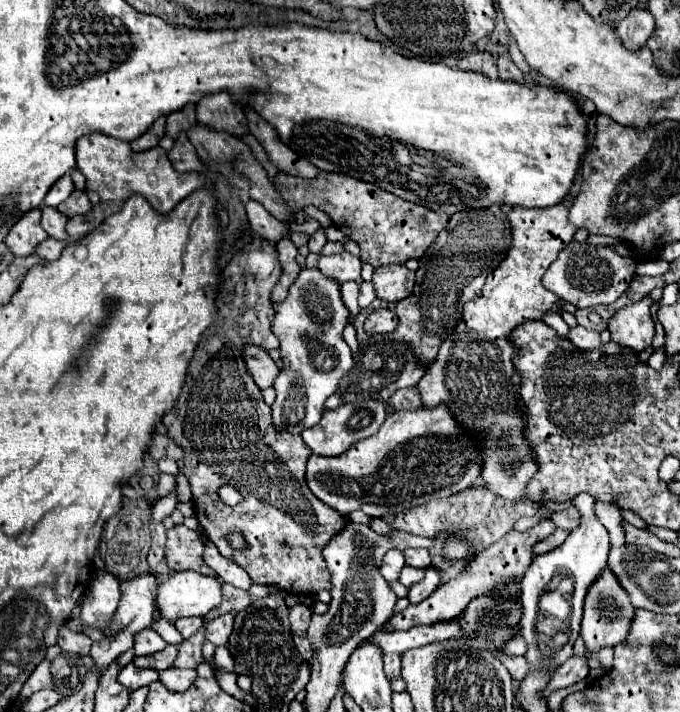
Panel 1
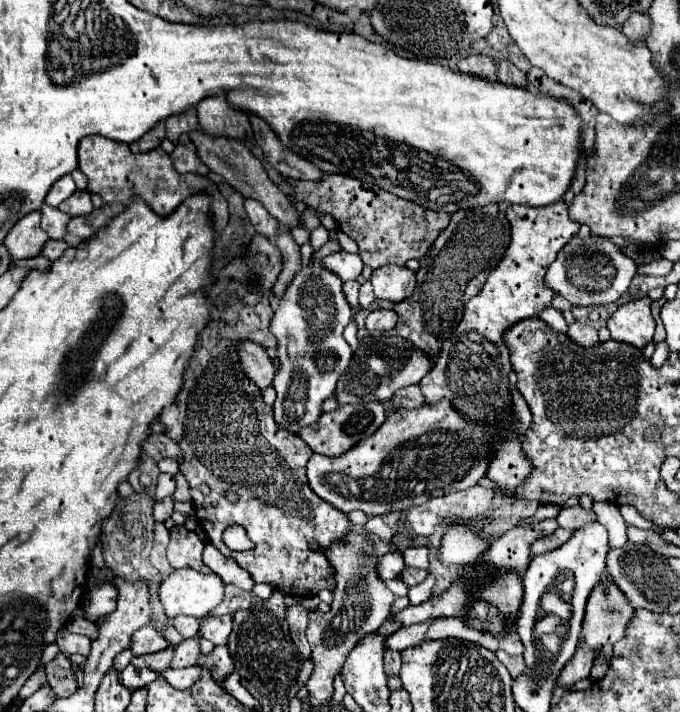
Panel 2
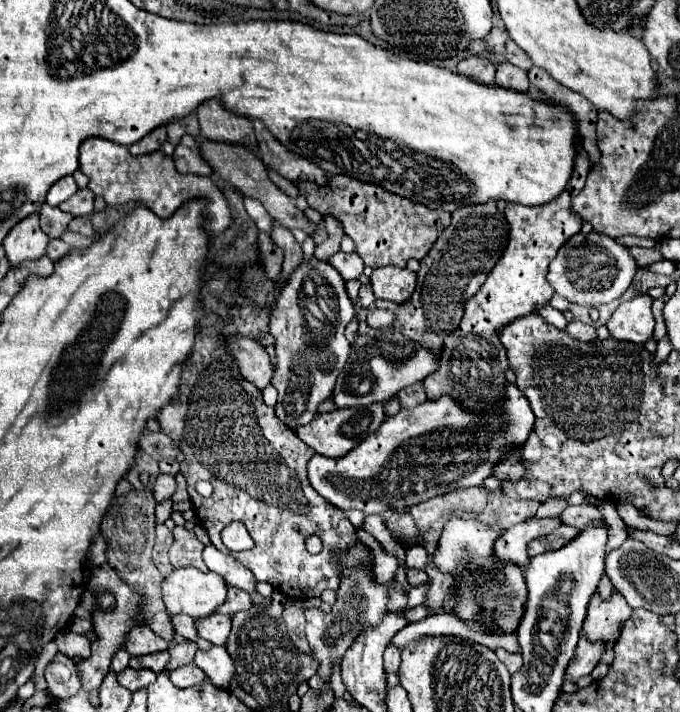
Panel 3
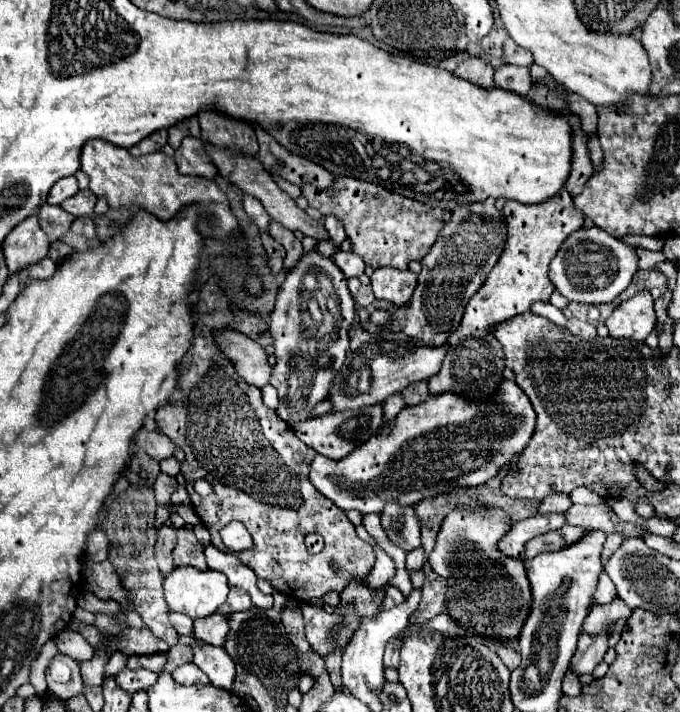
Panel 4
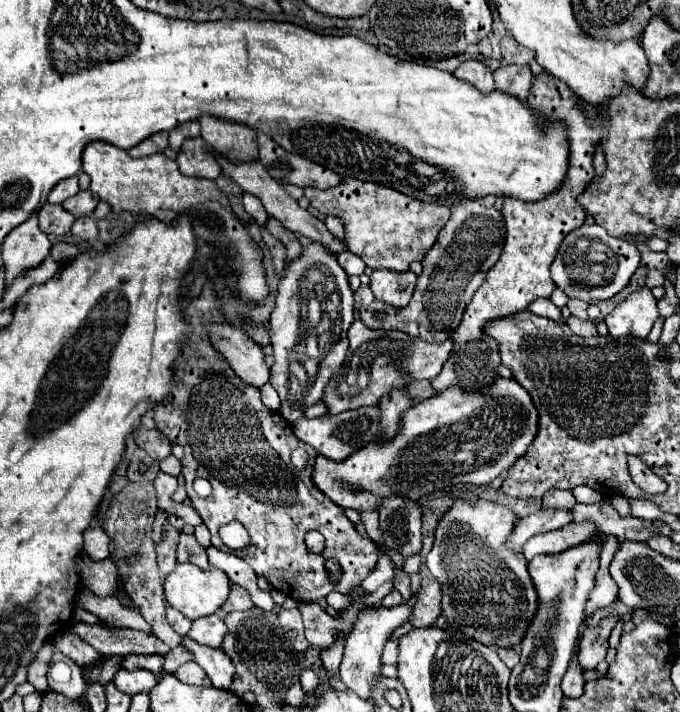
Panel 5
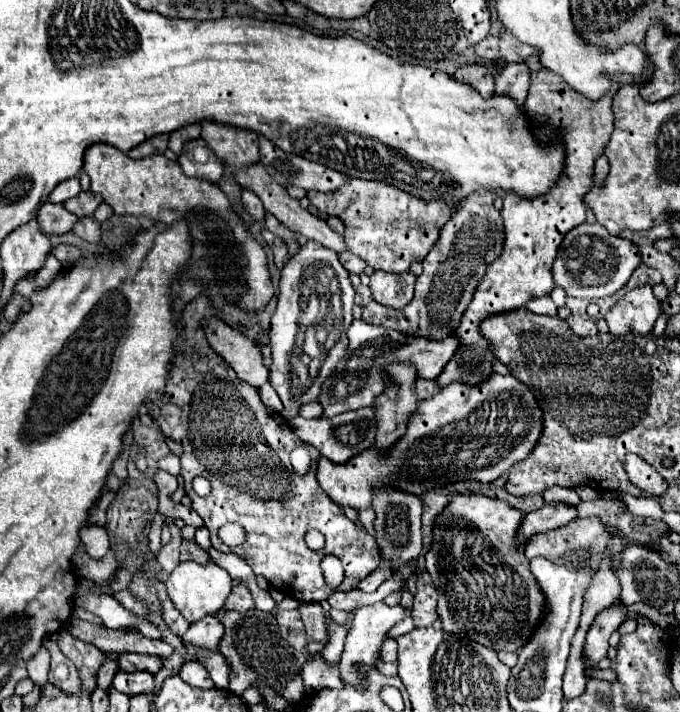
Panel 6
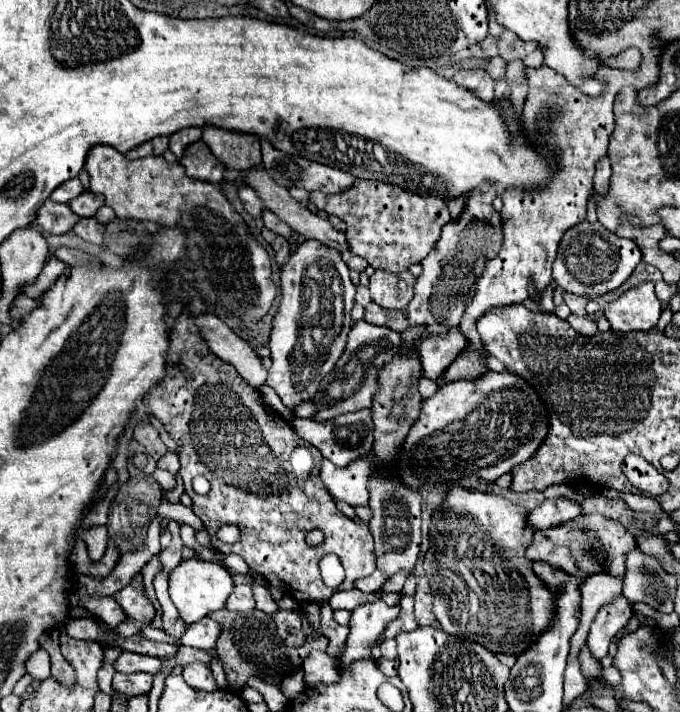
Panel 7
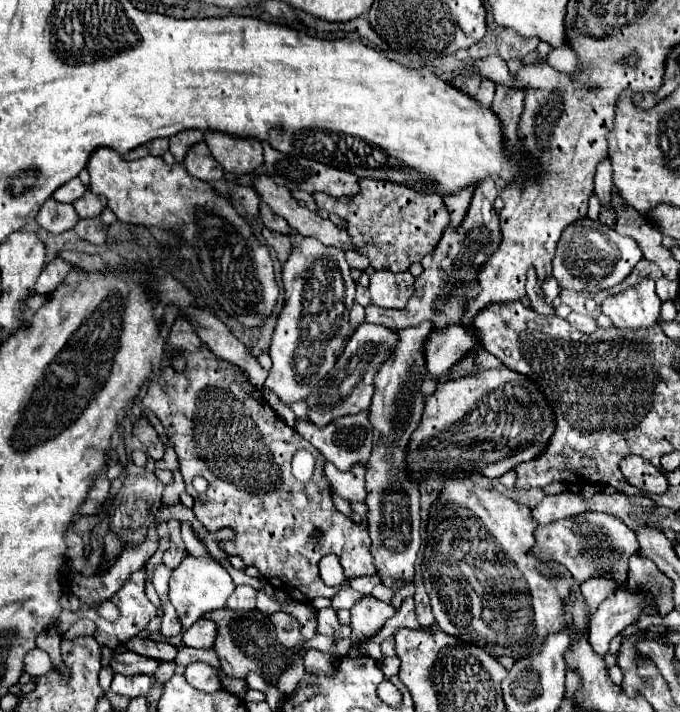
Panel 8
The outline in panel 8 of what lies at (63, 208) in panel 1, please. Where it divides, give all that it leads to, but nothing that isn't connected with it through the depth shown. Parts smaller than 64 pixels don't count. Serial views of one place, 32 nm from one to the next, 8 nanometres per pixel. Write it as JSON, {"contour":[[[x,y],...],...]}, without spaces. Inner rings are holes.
{"contour":[[[88,190],[82,198],[78,198],[78,202],[72,202],[72,206],[80,218],[94,218],[102,212],[102,208],[106,206],[106,200]]]}

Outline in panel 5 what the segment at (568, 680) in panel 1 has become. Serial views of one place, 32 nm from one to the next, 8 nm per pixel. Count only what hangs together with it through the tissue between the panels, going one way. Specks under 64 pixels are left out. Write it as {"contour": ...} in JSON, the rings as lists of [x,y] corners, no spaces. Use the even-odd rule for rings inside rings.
{"contour":[[[606,618],[602,622],[602,626],[598,626],[594,630],[586,630],[582,634],[580,644],[578,644],[578,654],[576,654],[576,660],[582,670],[594,670],[598,666],[598,662],[604,660],[606,650],[608,650],[608,636],[610,636],[616,620],[618,618]]]}

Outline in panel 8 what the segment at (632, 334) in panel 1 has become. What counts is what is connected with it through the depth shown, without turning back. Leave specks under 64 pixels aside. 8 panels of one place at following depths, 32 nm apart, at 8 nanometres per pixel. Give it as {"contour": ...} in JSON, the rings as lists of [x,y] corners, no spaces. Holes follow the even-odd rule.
{"contour":[[[642,280],[636,286],[620,292],[614,298],[601,303],[603,314],[612,320],[614,328],[650,328],[658,322],[660,316],[660,298],[654,292],[654,280]]]}

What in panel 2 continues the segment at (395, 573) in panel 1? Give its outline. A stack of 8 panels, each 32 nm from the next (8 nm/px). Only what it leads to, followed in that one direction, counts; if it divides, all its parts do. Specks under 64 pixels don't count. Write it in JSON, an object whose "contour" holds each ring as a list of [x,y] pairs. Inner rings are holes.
{"contour":[[[390,550],[388,554],[382,556],[382,560],[380,560],[380,564],[378,564],[378,574],[380,574],[380,578],[382,578],[384,582],[388,582],[388,580],[398,578],[400,572],[402,572],[402,568],[404,568],[402,552],[400,552],[400,550]]]}

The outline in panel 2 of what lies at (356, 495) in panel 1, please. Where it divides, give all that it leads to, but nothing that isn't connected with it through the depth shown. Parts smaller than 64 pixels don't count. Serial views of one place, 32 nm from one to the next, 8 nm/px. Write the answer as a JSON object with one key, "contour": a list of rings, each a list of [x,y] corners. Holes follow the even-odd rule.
{"contour":[[[448,400],[414,410],[396,410],[376,434],[352,446],[338,458],[312,454],[308,484],[322,500],[344,514],[362,510],[366,516],[384,516],[474,486],[488,468],[490,440],[498,438],[492,428],[464,420]]]}

